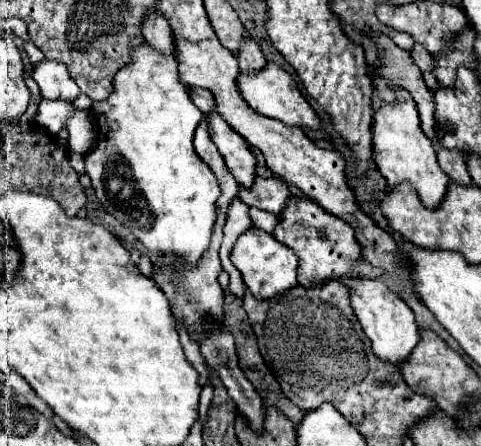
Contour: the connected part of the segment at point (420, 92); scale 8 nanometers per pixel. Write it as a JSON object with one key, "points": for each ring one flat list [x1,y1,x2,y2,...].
{"points":[[372,35,380,55,384,55,384,67,380,67,380,71,376,73,388,87,400,87,406,89,420,111,420,123,422,123,422,131,428,135,428,139,432,141,434,149,440,147,440,139,436,135,436,117,434,117,434,93,430,91,430,87,426,85,422,71,418,69,418,65,414,63,412,55,404,49,400,49,388,35]]}

